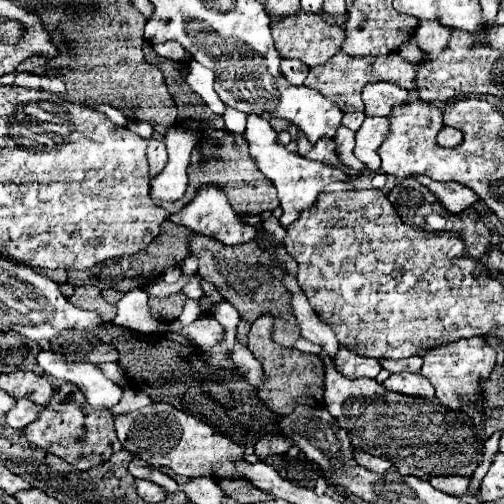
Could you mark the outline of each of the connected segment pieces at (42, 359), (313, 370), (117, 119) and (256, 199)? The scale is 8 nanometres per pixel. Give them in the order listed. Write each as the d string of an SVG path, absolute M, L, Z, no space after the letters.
M41 350L37 354L37 364L43 368L45 374L75 384L95 410L111 410L123 396L123 390L115 382L105 378L97 364L67 362L63 354L51 350Z
M261 316L251 326L247 346L253 356L261 362L265 370L265 388L257 392L257 396L277 414L291 414L297 406L323 406L323 390L325 390L325 368L319 356L303 354L299 350L289 350L273 342L273 317Z
M91 104L89 108L105 112L105 116L107 116L109 120L113 120L115 124L119 124L119 126L125 126L125 124L127 124L127 118L123 116L123 112L117 110L117 108L113 108L113 106L109 106L109 104Z
M237 134L225 136L221 148L213 148L205 140L201 140L197 144L197 148L193 148L193 156L191 156L191 164L189 164L189 188L187 188L185 196L181 200L177 200L177 204L165 204L165 210L169 214L175 214L175 210L185 208L185 204L189 204L193 200L193 196L199 188L211 186L211 184L225 190L229 204L235 212L257 212L257 214L261 214L265 210L275 210L279 206L277 190L275 190L273 182L269 178L261 176L261 170L257 168L255 160L249 156L249 150L247 150L243 136L237 136Z

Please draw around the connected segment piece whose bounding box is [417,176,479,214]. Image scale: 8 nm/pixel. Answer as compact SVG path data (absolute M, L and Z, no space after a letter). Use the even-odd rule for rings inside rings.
M417 176L417 180L425 188L429 188L429 192L433 192L437 196L437 200L441 202L441 206L451 214L461 214L479 202L479 196L463 184L435 182L435 180L429 180L429 176Z

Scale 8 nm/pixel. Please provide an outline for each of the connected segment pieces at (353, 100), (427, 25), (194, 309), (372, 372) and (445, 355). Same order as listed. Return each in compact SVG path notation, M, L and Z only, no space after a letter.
M337 54L333 58L329 58L325 64L315 66L309 70L309 76L305 78L305 86L321 92L325 98L333 100L343 112L357 112L361 110L361 90L365 88L365 84L369 82L391 82L397 84L399 88L405 90L413 90L413 76L415 76L417 68L413 68L413 64L405 64L405 60L401 60L401 56L397 54L389 54L385 58L347 58Z
M421 20L415 36L417 40L421 40L421 48L425 48L425 60L433 60L433 56L437 56L437 52L441 52L441 48L445 48L445 44L449 42L451 30L441 28L441 24L433 20Z
M187 300L185 308L183 308L181 316L179 316L179 322L181 322L183 326L187 326L187 324L195 322L197 318L199 318L199 302L197 302L197 300Z
M339 346L333 364L347 378L375 378L381 372L381 364L377 358L357 356L345 346Z
M473 336L467 340L457 340L451 344L433 346L423 354L421 374L435 386L435 398L453 412L461 412L469 404L481 400L481 382L489 378L497 362L497 352L483 338Z

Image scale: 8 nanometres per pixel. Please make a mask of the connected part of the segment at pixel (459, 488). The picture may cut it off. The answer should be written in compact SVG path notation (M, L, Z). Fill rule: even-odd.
M431 476L429 482L431 482L431 486L435 486L437 490L441 490L445 494L463 496L469 490L471 478L467 478L467 476Z

